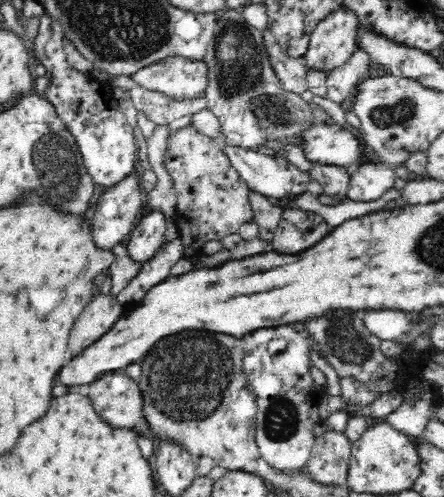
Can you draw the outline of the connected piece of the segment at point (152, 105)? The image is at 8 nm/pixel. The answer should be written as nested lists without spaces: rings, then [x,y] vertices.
[[[129,75],[112,76],[107,83],[110,88],[121,87],[130,94],[137,111],[144,112],[156,125],[168,125],[181,116],[192,116],[207,108],[205,94],[191,99],[174,99],[160,91],[147,90],[134,81]]]

